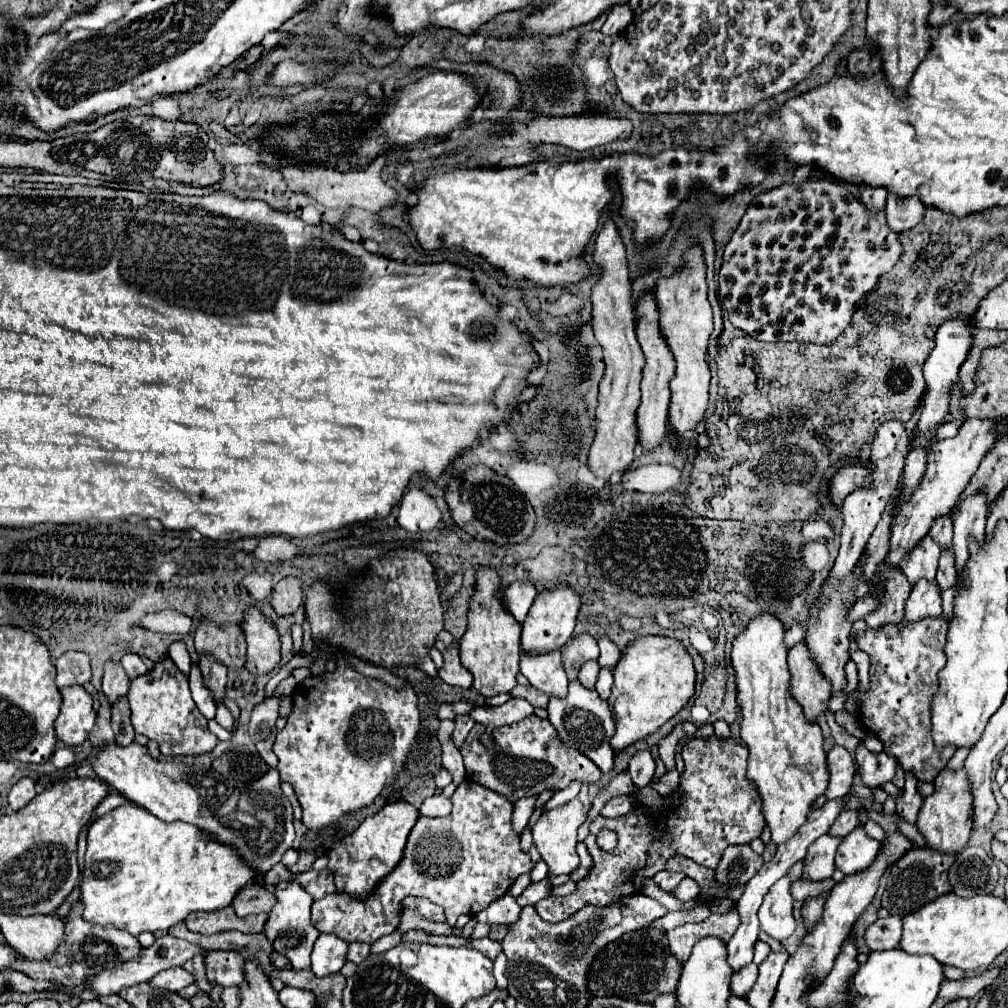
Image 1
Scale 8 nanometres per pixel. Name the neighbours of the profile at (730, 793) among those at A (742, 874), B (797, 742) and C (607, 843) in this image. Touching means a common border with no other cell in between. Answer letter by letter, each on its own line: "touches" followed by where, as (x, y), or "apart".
A: touches (726, 848)
B: touches (754, 784)
C: touches (616, 841)

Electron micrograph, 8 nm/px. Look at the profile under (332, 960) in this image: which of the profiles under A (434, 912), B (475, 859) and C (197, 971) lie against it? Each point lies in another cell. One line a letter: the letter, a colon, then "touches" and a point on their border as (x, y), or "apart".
A: apart
B: touches (336, 936)
C: apart

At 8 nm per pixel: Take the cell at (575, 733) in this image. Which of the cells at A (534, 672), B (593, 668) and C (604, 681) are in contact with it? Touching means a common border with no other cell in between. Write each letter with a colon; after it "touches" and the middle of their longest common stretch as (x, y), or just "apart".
A: touches (565, 694)
B: touches (585, 686)
C: touches (600, 697)

